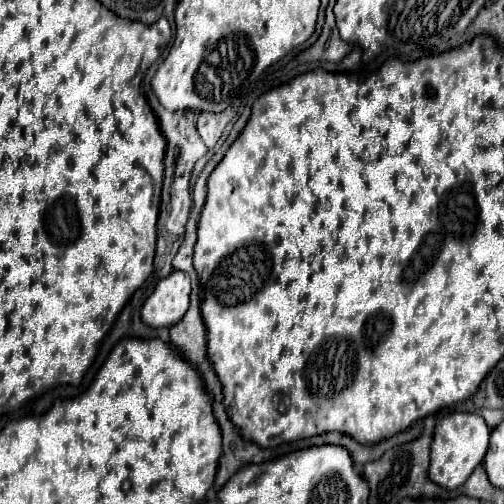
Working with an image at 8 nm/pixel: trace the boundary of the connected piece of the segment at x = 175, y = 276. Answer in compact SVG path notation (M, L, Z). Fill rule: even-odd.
M171 272L159 280L141 308L141 320L151 328L177 324L189 308L191 284L187 272Z

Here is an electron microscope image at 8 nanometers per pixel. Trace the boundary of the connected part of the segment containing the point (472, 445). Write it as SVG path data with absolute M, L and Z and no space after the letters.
M453 412L437 420L435 436L431 444L429 478L447 490L459 488L471 476L471 472L481 464L489 446L489 434L491 430L487 428L485 420L473 412Z

